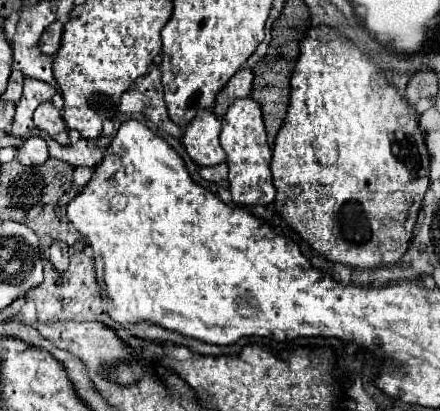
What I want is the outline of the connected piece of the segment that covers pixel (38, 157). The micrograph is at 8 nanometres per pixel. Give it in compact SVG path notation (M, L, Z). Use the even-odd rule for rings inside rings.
M28 137L22 147L18 147L16 159L24 165L42 165L48 159L48 147L42 137Z

